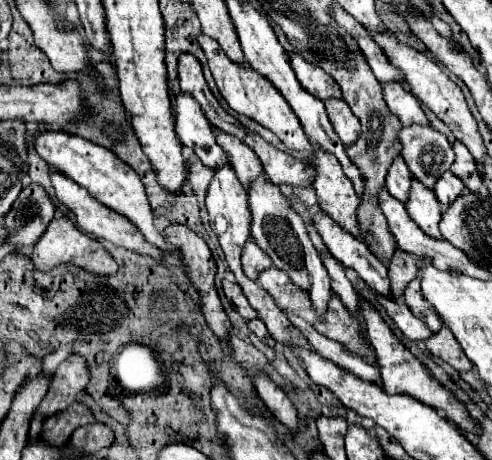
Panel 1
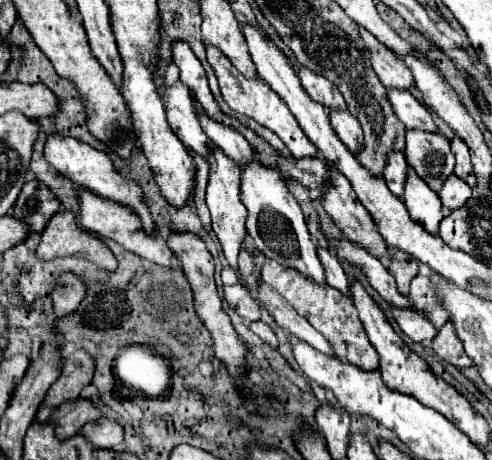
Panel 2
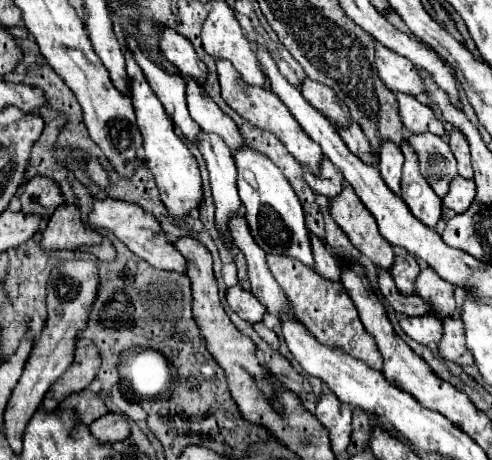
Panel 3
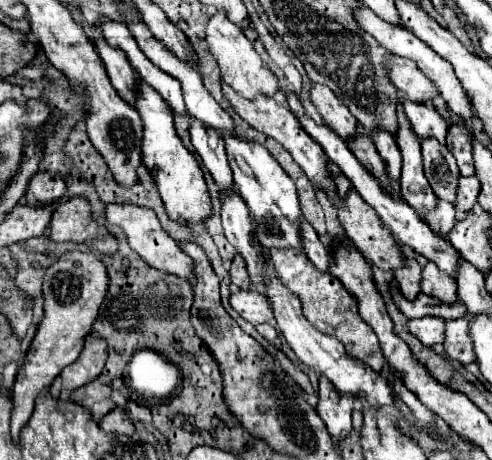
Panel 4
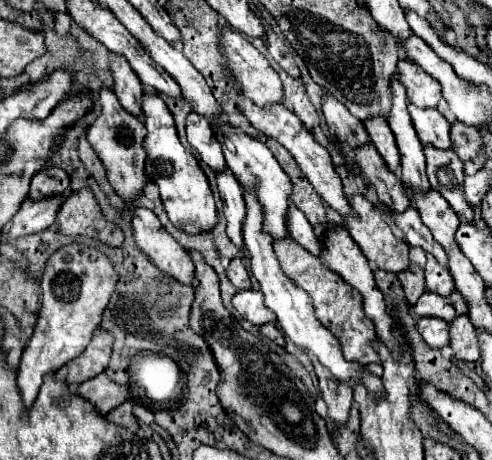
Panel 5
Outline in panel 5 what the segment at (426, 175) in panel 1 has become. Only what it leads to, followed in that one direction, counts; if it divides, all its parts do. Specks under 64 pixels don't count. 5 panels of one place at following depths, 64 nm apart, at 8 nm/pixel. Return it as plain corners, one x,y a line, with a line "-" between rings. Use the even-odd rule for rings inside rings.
424,148
430,186
440,192
462,220
474,220
474,206
464,200
464,164
454,150

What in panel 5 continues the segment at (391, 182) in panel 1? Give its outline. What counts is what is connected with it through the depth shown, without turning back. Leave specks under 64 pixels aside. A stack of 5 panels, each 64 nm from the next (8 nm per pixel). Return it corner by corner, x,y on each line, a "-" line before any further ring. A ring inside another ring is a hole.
376,116
372,120
366,120
364,128
370,134
370,140
376,146
376,150
380,152
380,156
386,160
388,168
396,176
400,176
400,152
398,152
398,146
396,146
396,140
394,140
394,134
392,134
388,122
380,120
380,116

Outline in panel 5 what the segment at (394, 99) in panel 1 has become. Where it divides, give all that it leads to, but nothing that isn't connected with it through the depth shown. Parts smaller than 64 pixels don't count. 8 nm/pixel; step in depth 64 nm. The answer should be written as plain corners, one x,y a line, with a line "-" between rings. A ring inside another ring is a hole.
408,104
414,128
422,144
432,144
434,148
450,148
450,122
436,108
416,108

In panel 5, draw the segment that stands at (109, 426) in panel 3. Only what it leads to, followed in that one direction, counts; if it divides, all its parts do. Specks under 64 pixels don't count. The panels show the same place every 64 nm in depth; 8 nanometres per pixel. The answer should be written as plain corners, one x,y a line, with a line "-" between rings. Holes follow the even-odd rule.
126,400
126,402
120,404
116,410
112,410
112,412
108,414
108,418
110,418
114,424
126,426
130,432
136,432
140,426
138,426
136,416
132,414
132,406
134,406
134,402
132,402
132,400

